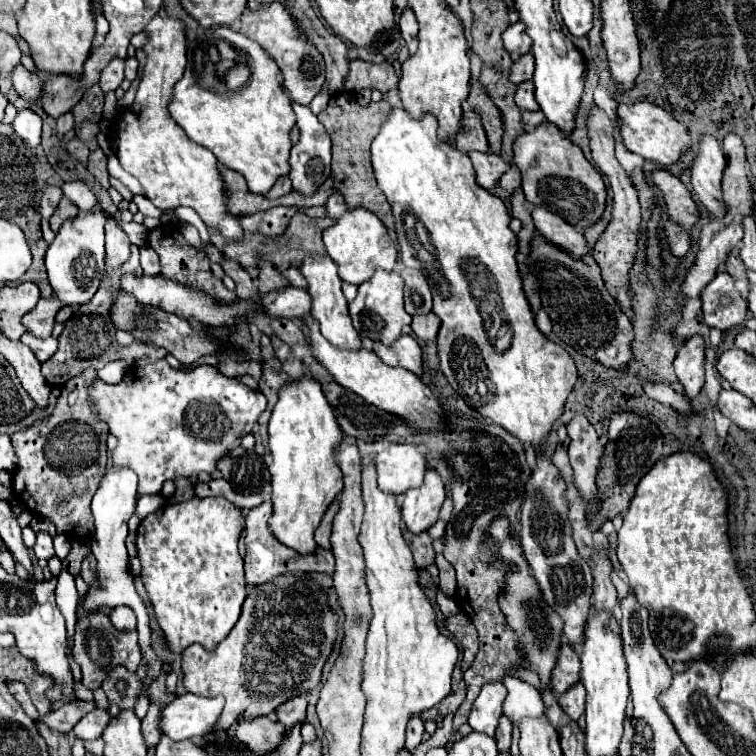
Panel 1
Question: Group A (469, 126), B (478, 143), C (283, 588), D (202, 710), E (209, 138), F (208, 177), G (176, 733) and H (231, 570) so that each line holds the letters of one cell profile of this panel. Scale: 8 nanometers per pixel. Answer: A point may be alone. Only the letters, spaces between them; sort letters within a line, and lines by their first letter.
A B
C
D G
E
F
H

